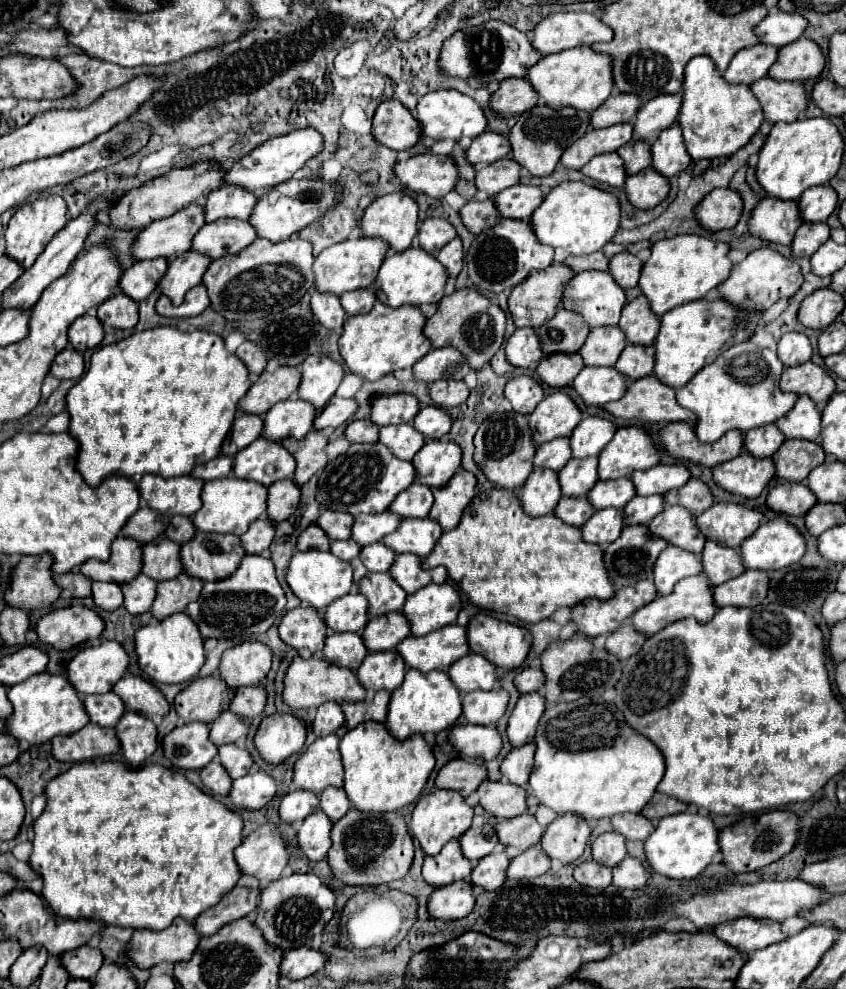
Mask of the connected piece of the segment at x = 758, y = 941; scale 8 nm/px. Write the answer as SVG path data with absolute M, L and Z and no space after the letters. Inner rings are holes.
M740 917L740 919L724 921L714 927L714 933L722 941L746 953L762 949L772 943L780 943L788 937L788 933L780 929L780 923L768 921L768 919L754 919L754 917Z

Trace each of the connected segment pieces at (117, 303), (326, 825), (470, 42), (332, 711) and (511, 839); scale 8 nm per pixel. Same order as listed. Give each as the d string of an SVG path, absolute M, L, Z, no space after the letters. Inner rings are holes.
M116 293L98 307L98 319L104 325L134 329L134 325L138 323L138 303L122 293Z
M316 809L304 819L302 827L298 829L298 845L310 861L322 861L326 857L332 845L330 827L332 823L328 821L328 817L320 809Z
M486 21L480 27L458 29L440 51L440 73L444 77L460 77L464 81L476 77L486 83L504 81L508 77L526 77L526 71L540 59L540 53L532 49L526 33L520 33L504 21Z
M324 703L318 707L314 723L312 723L312 731L316 737L324 737L334 733L340 725L344 723L344 713L340 709L338 703Z
M520 815L514 819L502 819L494 825L498 841L506 847L518 847L526 851L528 847L536 845L544 833L544 827L538 825L534 815Z

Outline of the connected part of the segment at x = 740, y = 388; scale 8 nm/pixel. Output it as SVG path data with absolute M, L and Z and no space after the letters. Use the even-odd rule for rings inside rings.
M744 341L728 347L710 365L700 369L688 385L676 391L676 401L696 415L696 437L702 443L714 443L730 429L746 433L748 429L770 425L794 407L798 395L778 389L782 371L784 365L774 351L760 349L754 343Z

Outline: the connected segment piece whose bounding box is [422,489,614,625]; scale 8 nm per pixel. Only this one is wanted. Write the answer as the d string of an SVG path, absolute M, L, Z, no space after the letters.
M490 489L486 493L478 493L468 503L458 527L442 533L434 551L422 561L422 569L432 569L438 565L446 567L450 579L456 581L456 587L470 599L472 605L486 611L514 615L526 625L548 619L558 607L572 607L590 597L606 601L614 595L614 587L610 585L604 571L600 547L584 543L580 529L566 525L556 515L528 517L520 509L516 495L506 489Z

